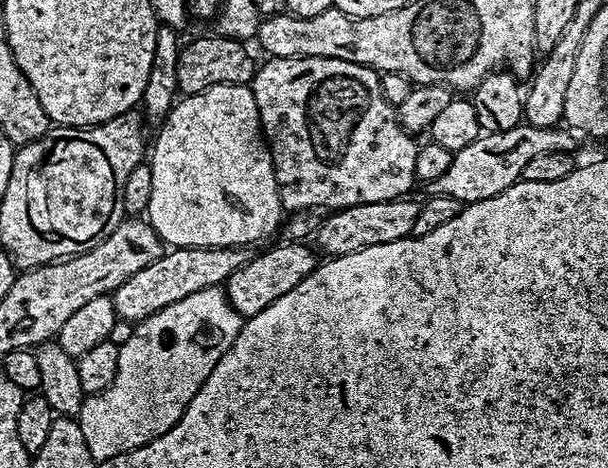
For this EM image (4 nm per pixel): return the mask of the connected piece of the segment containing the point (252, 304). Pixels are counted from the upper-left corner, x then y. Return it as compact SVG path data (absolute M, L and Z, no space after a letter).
M282 242L276 247L269 248L268 251L261 252L260 255L259 252L252 254L248 263L241 269L237 269L233 273L233 277L227 279L225 284L227 300L239 315L250 317L261 313L261 309L273 305L273 301L277 301L277 297L281 297L285 293L289 293L289 289L301 285L301 281L305 281L305 277L309 277L309 273L315 271L316 252L306 242Z

